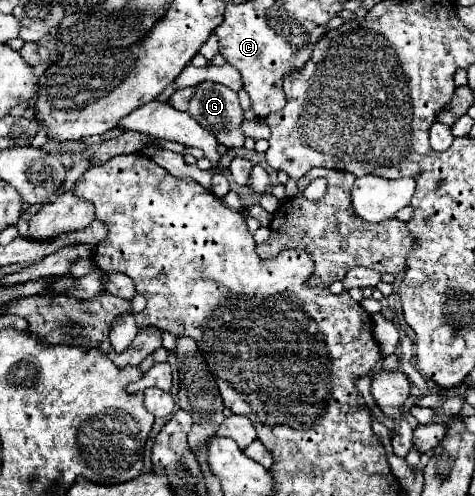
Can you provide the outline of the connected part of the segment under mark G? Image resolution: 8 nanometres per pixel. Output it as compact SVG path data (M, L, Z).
M203 81L195 87L187 113L199 121L205 129L215 133L217 141L225 147L241 147L245 135L239 125L243 121L243 109L237 93L225 85Z

